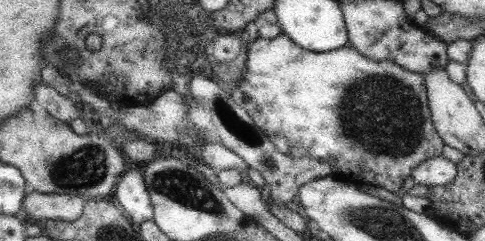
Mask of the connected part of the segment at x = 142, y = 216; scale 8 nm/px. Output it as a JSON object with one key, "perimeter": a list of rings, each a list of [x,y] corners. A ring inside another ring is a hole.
{"perimeter":[[[136,168],[121,176],[112,200],[125,208],[129,218],[138,225],[153,218],[151,193],[143,174]]]}

